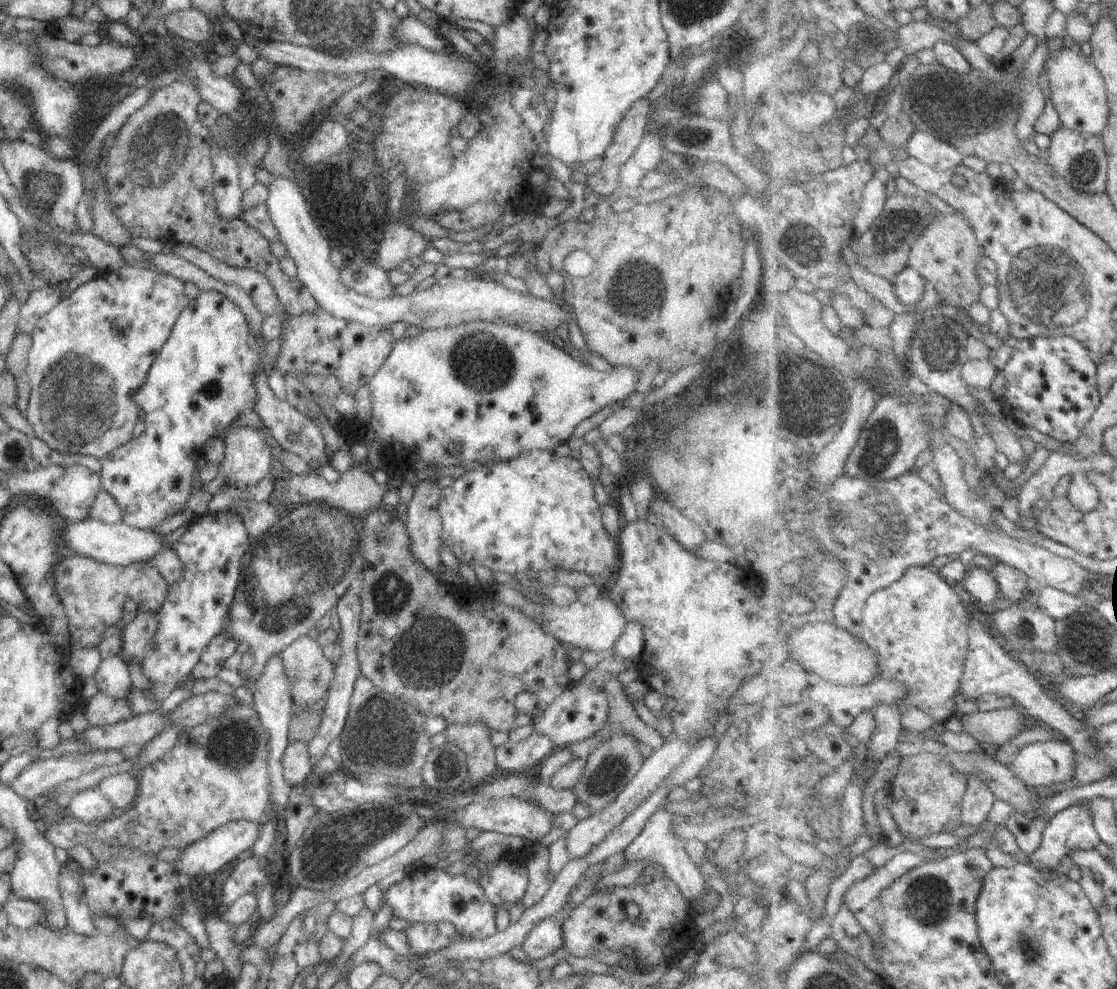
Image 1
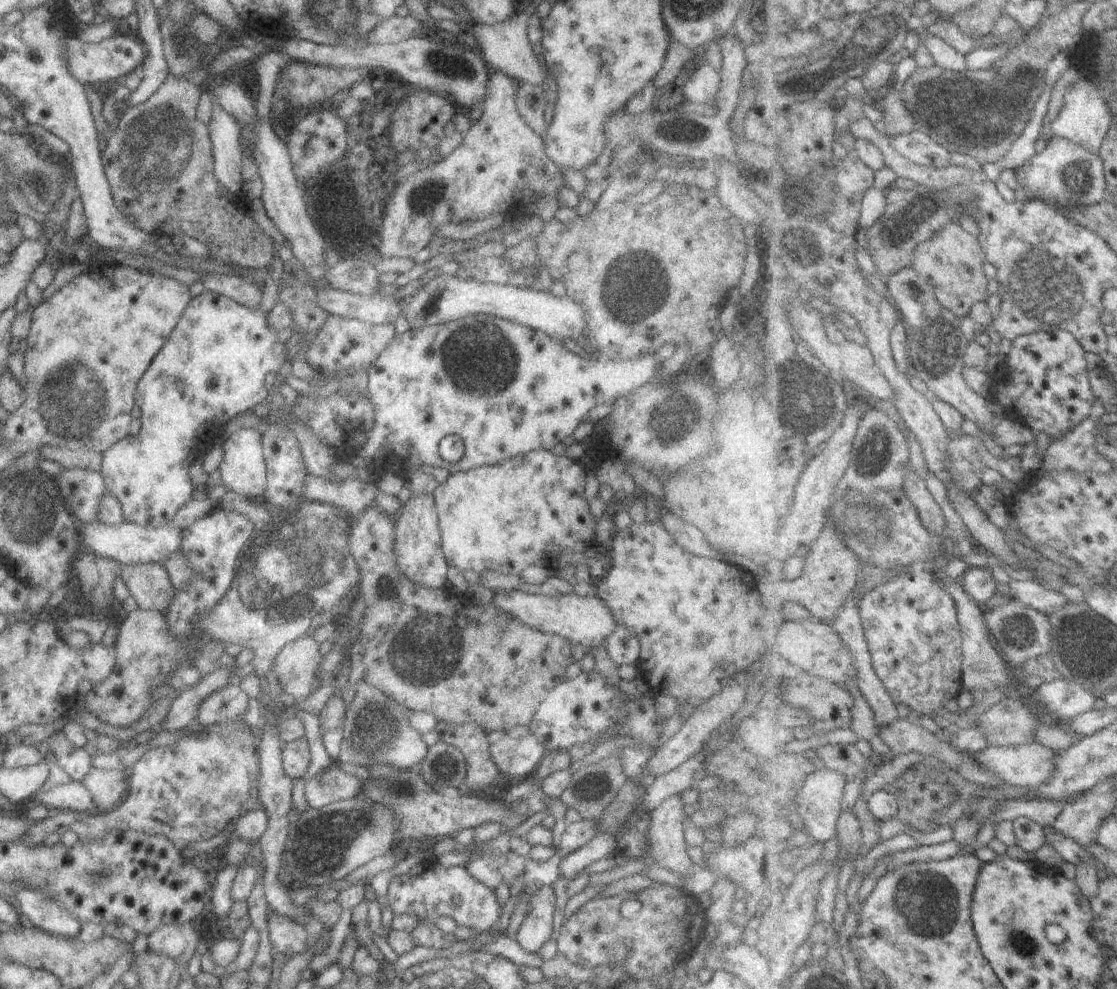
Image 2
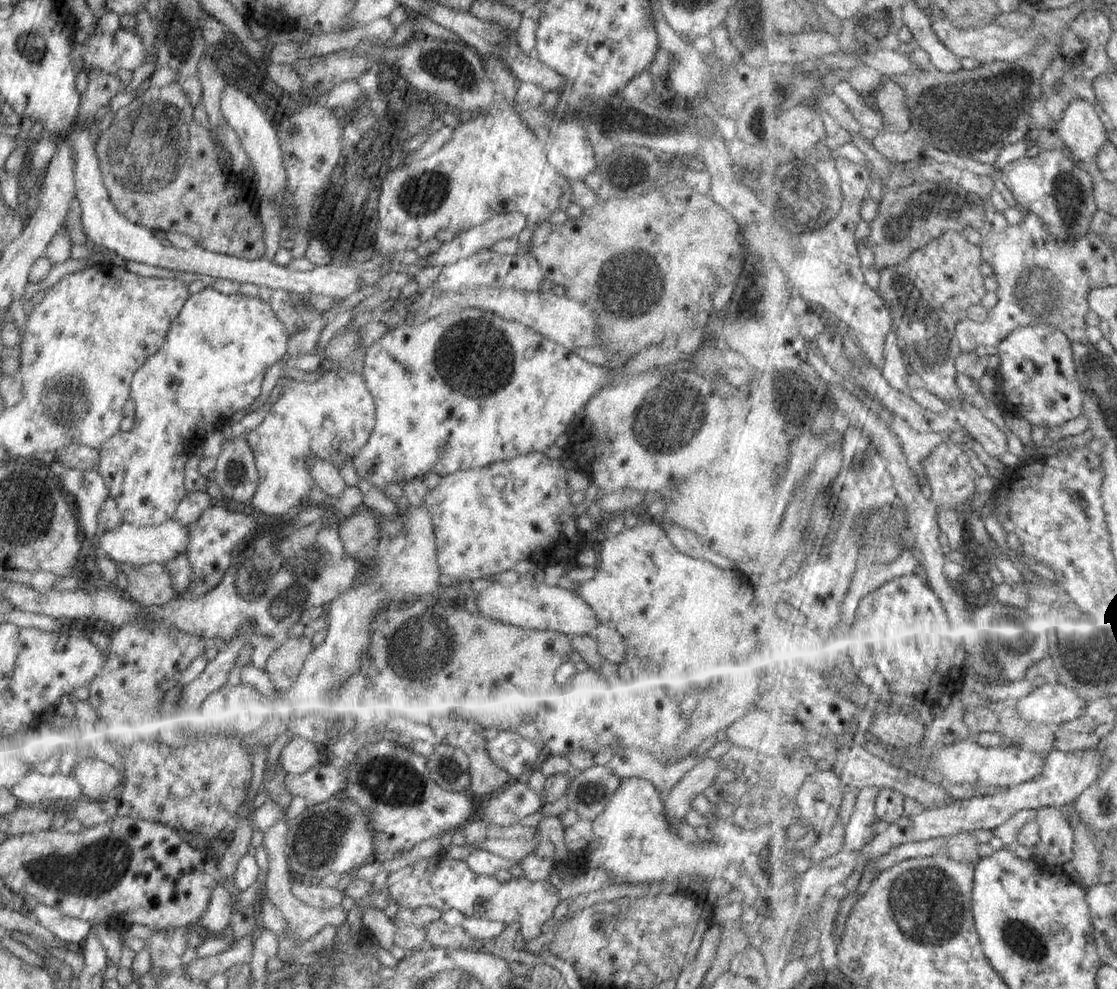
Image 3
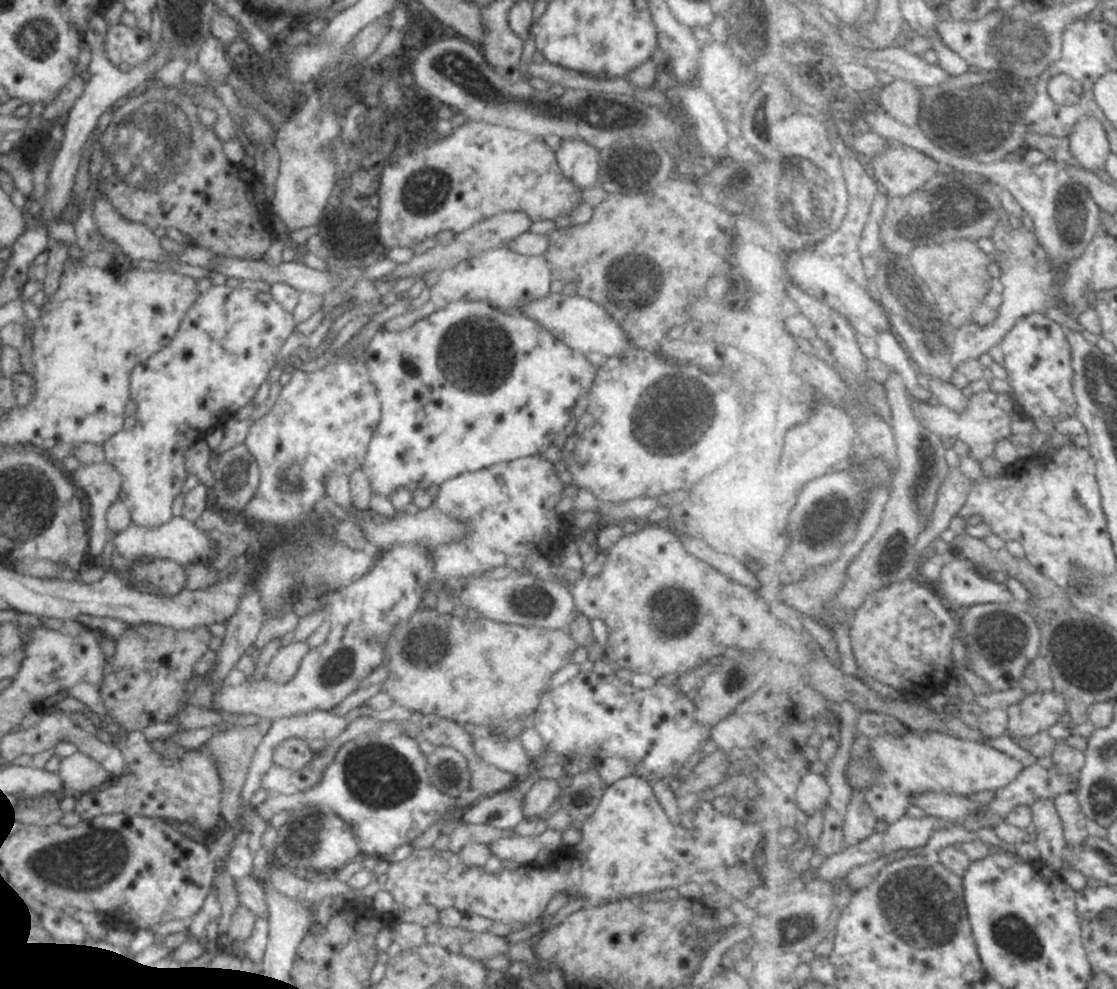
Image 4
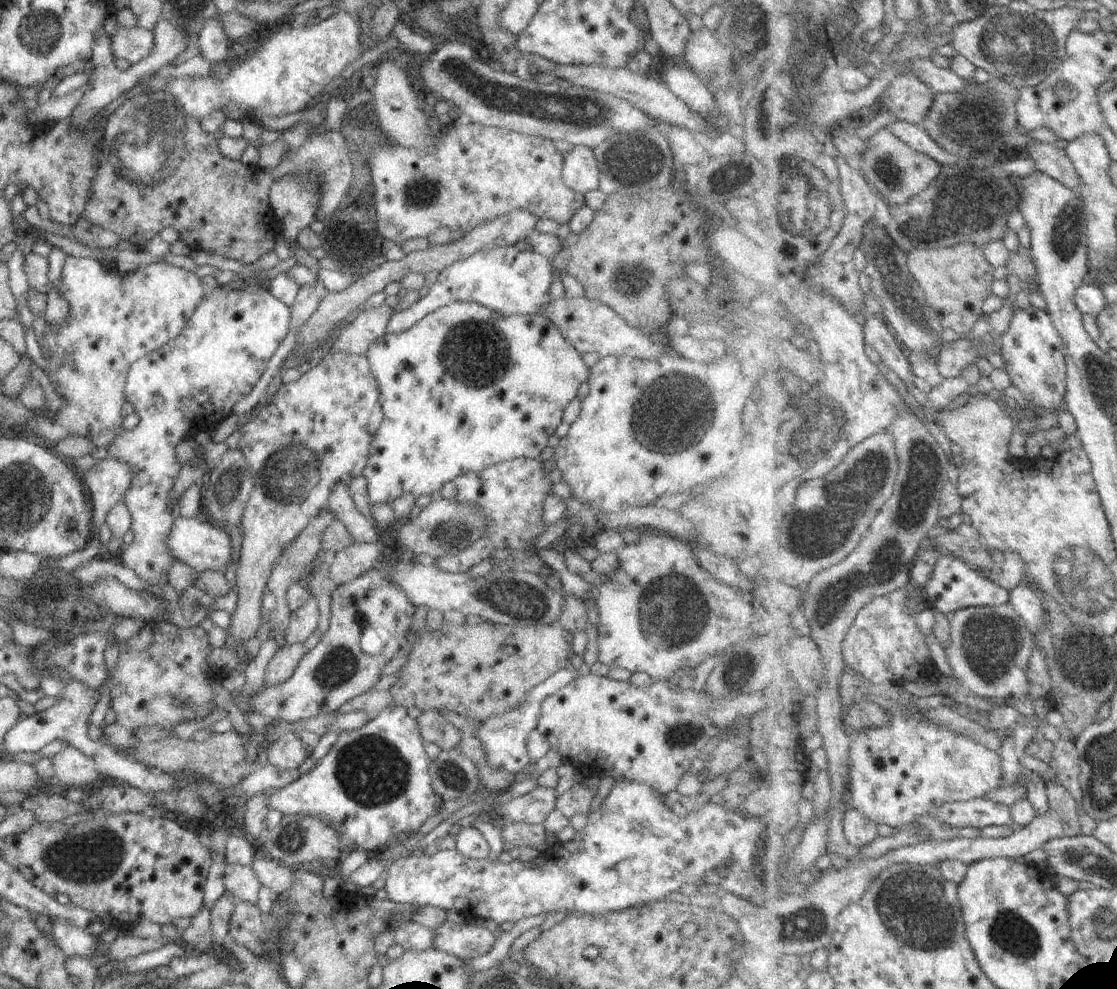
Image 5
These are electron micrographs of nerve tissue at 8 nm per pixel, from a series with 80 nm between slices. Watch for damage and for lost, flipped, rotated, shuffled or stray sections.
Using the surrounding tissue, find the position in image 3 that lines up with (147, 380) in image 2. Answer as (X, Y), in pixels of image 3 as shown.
(143, 380)

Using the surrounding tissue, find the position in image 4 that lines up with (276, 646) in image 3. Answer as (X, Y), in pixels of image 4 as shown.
(280, 646)

